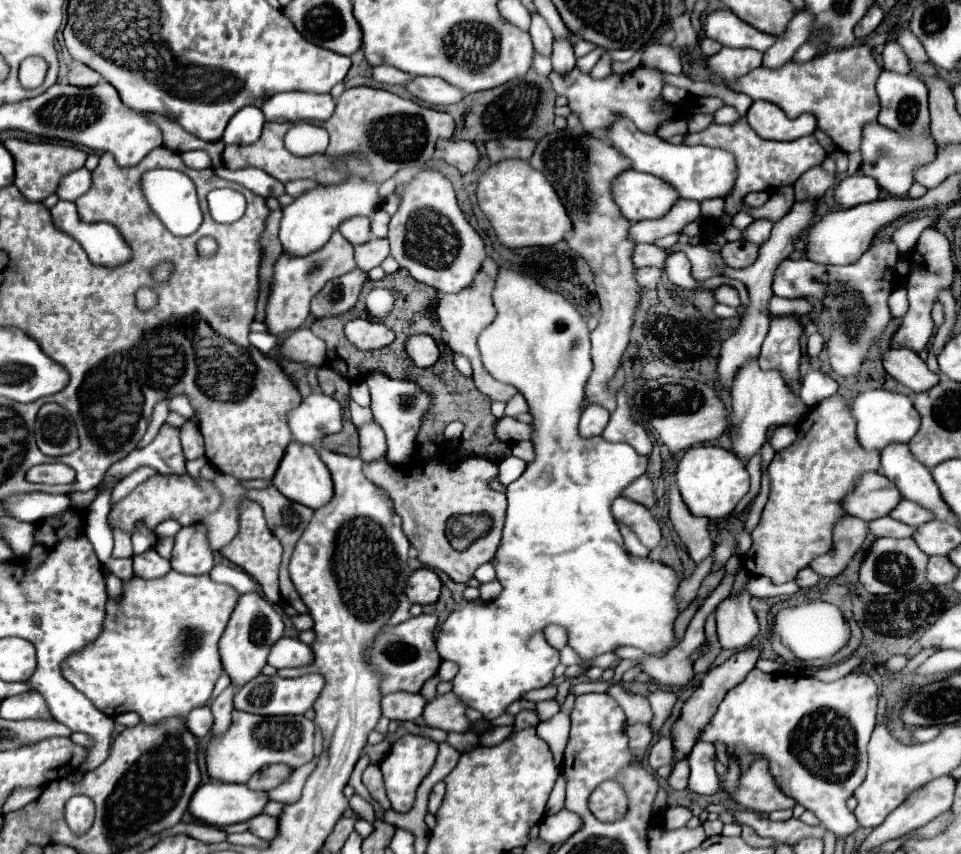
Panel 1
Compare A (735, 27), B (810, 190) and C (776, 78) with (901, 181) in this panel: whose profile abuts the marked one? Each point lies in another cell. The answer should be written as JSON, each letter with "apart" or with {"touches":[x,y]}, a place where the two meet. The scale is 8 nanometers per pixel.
{"A":"apart","B":"apart","C":{"touches":[861,132]}}

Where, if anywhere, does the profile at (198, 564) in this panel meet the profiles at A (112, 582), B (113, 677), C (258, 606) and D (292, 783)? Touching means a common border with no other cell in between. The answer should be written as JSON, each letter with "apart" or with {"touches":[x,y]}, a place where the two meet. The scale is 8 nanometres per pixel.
{"A":"apart","B":{"touches":[189,574]},"C":"apart","D":"apart"}

